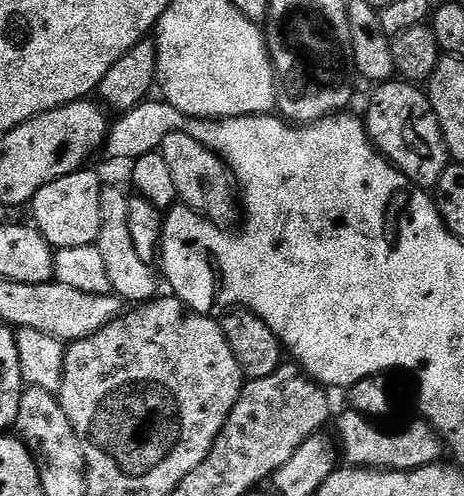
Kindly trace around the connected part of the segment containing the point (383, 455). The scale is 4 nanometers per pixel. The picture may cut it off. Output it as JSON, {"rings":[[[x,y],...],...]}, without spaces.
{"rings":[[[347,409],[346,414],[338,418],[336,442],[340,447],[341,457],[350,468],[369,468],[371,470],[419,470],[425,466],[435,465],[444,454],[444,443],[438,437],[437,430],[425,420],[417,420],[403,434],[389,434],[381,430],[365,414],[357,414]]]}

